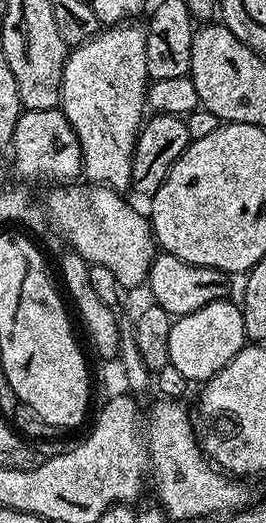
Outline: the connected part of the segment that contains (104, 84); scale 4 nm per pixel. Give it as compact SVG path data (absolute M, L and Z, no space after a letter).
M121 24L101 29L89 42L83 42L69 53L64 65L59 109L74 128L82 148L83 177L89 183L109 187L117 192L129 189L132 181L132 157L136 138L146 118L148 101L148 53L143 25Z

